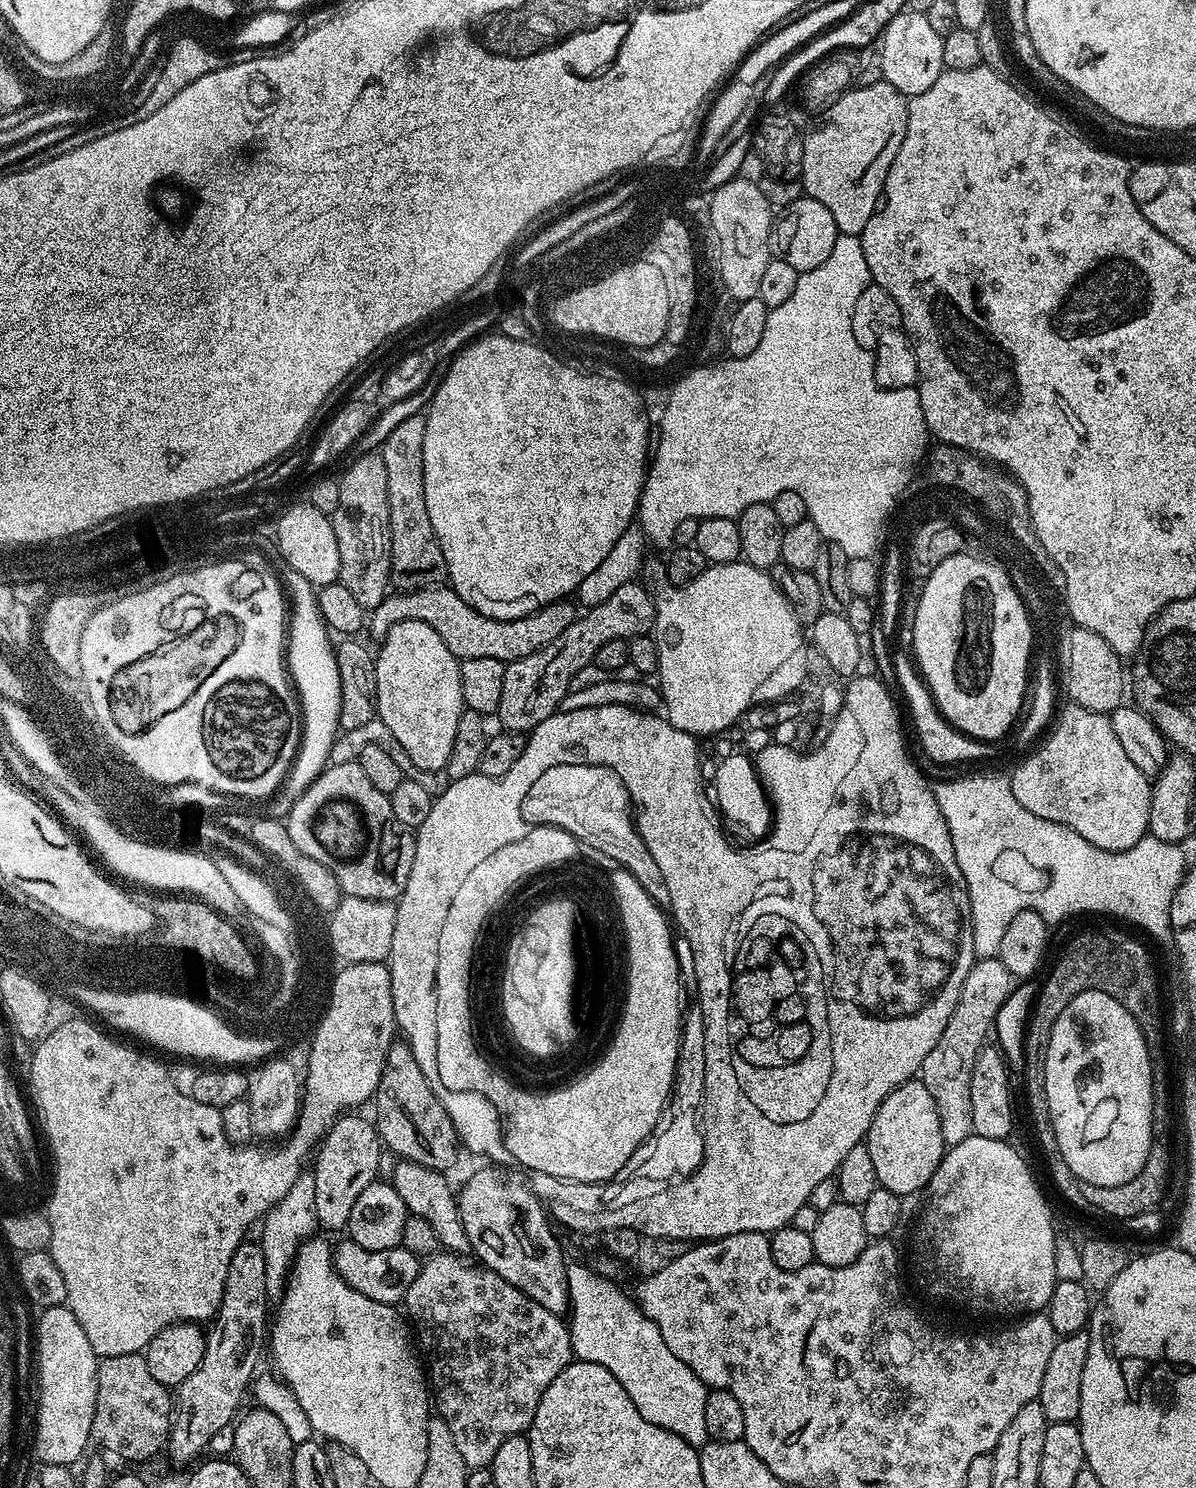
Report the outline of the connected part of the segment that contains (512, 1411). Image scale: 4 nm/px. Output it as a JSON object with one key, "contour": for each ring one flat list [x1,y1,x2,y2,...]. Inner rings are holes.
{"contour":[[447,1250,427,1257,421,1263,418,1278,410,1282,410,1290,406,1290,402,1304,408,1307,406,1316,426,1361,435,1411,444,1419,446,1426,450,1426,450,1434,454,1434,462,1462,466,1462,469,1470,475,1470,491,1465,494,1454,498,1454,498,1446,502,1446,508,1436,527,1433,534,1410,538,1410,538,1402,542,1394,546,1394,546,1386,566,1370,574,1357,572,1334,561,1317,522,1294,522,1290,510,1286,510,1282,489,1268,476,1262,467,1264,464,1260,467,1259,463,1255]]}

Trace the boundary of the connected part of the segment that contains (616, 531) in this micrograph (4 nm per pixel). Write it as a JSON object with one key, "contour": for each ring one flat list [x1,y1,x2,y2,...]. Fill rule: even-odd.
{"contour":[[484,334,472,340,467,346,461,348,455,353,454,359,449,366,448,373,437,386,436,393,433,395,426,409,424,421,426,422,426,434,422,442,422,462,424,463,426,514,430,514,430,526,434,526,436,541,440,544,440,549,444,555,444,561,448,567,448,574,446,577,447,583,468,605,474,610,481,612,483,616,489,616,495,620,517,620,523,616,531,616,537,608,543,605,563,601,565,598,568,598,571,592,573,595,586,578,586,574,594,574,594,570,598,570,598,566,602,563,602,558,606,558,606,554,609,554,610,550,613,549,618,538,621,538,622,534,626,533,627,528,637,519,640,506,640,495,644,489,644,478,650,463,650,440,648,444,648,425,650,425,650,419,641,393,639,396,636,390,629,390,623,386,602,386,601,380,594,380,587,383,586,378,577,378,576,372,568,372,560,368,560,363,557,362,555,351,548,349,547,352,546,349,539,348,536,342,532,340,515,341,514,338,504,337,499,334]]}

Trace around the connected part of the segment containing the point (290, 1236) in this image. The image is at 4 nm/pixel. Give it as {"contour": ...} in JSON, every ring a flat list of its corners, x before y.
{"contour":[[304,1172,292,1184,287,1195,268,1211,260,1224,262,1232,260,1236,258,1235,258,1243,263,1250,266,1286,270,1294,278,1294,283,1291,291,1273,292,1262,296,1257,296,1249,315,1233,313,1230,316,1230,317,1226,316,1211,314,1210,314,1180,310,1172]]}

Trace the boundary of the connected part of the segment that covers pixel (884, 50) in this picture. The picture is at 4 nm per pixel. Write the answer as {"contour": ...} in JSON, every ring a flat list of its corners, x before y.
{"contour":[[909,12,898,13,884,28,884,33,878,41,878,51,882,58,882,74,885,82,894,86,905,98,922,94,922,90,930,90,934,82,946,69,942,62,942,46,944,37,937,34,926,22,924,13]]}

